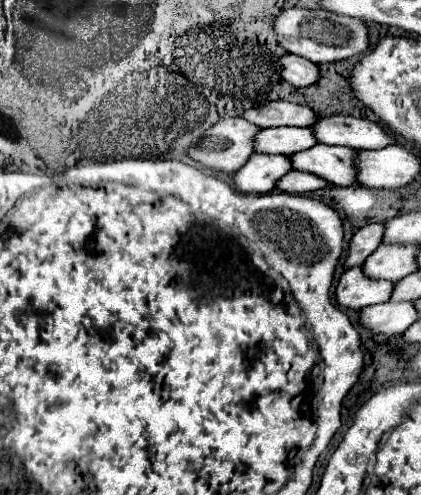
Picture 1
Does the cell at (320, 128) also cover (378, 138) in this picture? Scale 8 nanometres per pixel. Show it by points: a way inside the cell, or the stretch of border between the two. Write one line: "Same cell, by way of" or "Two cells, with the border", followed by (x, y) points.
Same cell, by way of (348, 135)

